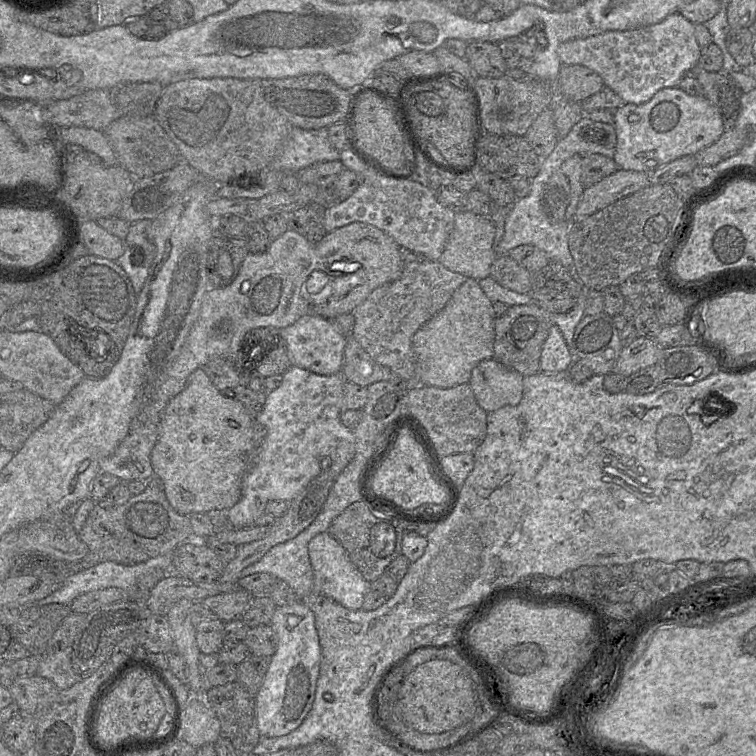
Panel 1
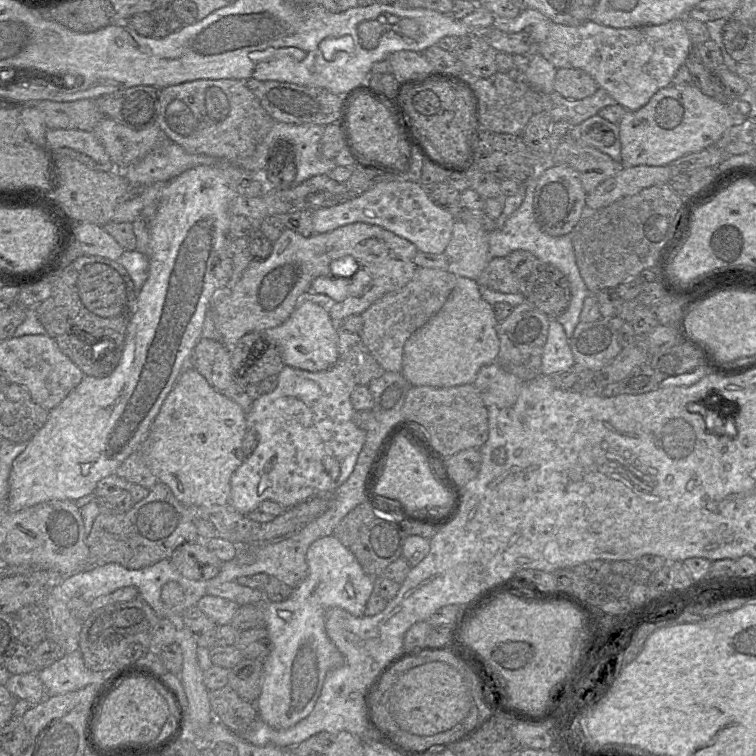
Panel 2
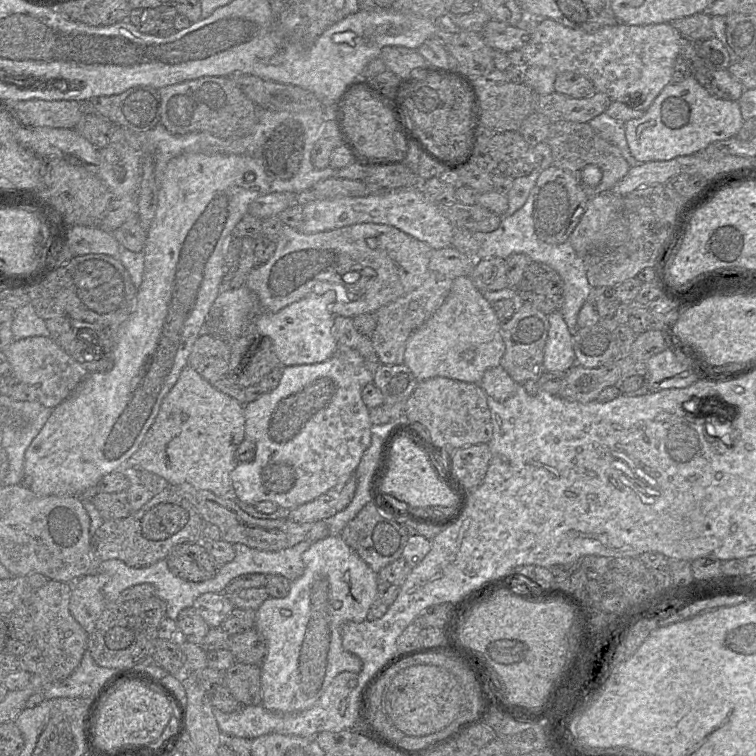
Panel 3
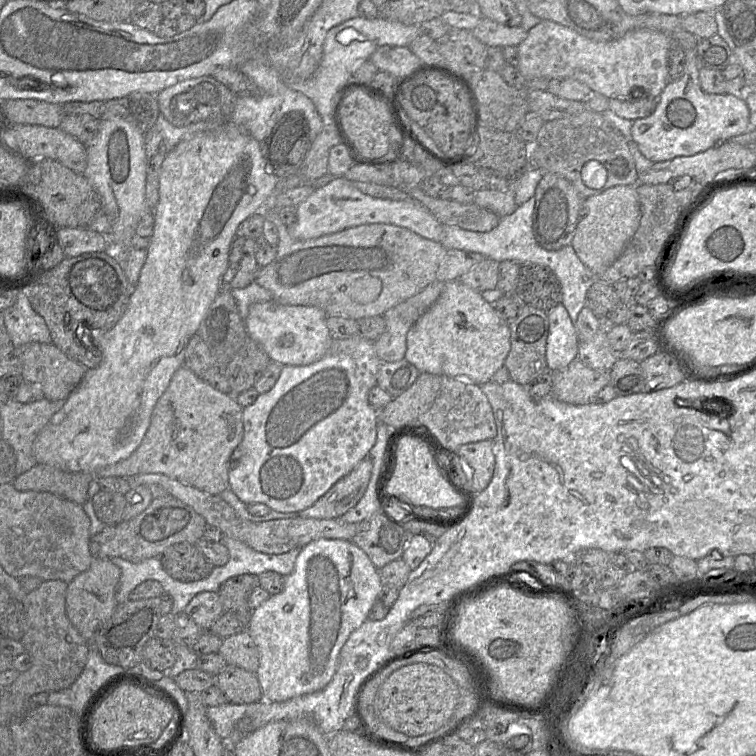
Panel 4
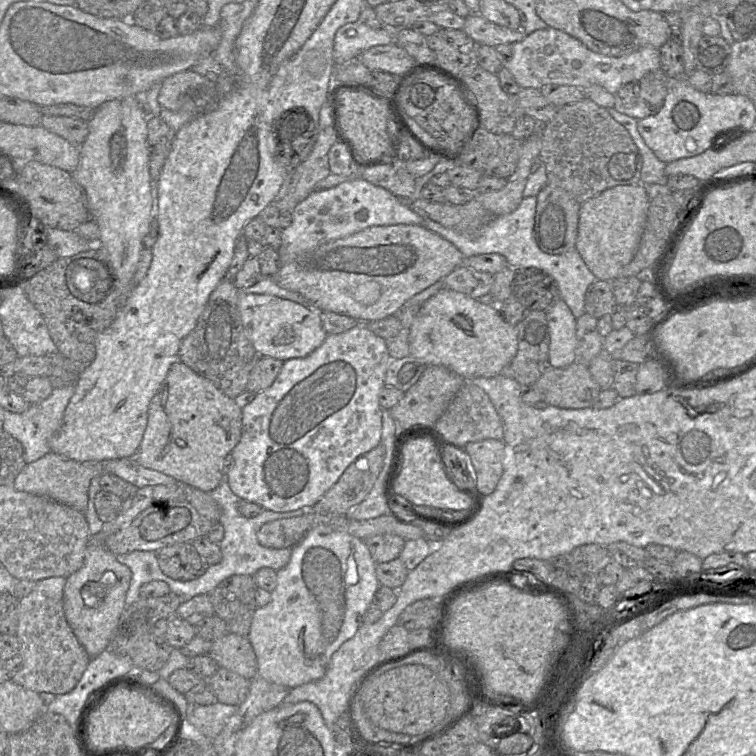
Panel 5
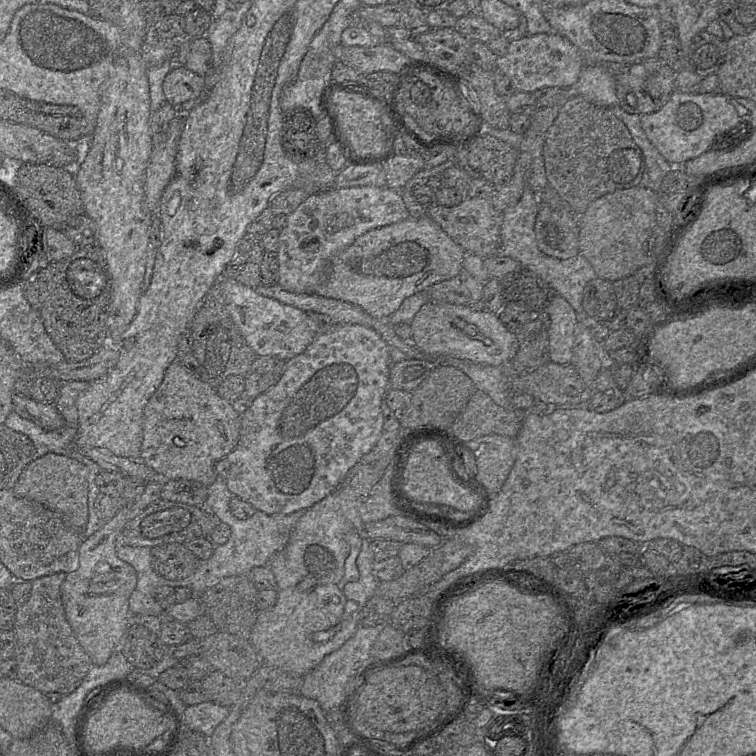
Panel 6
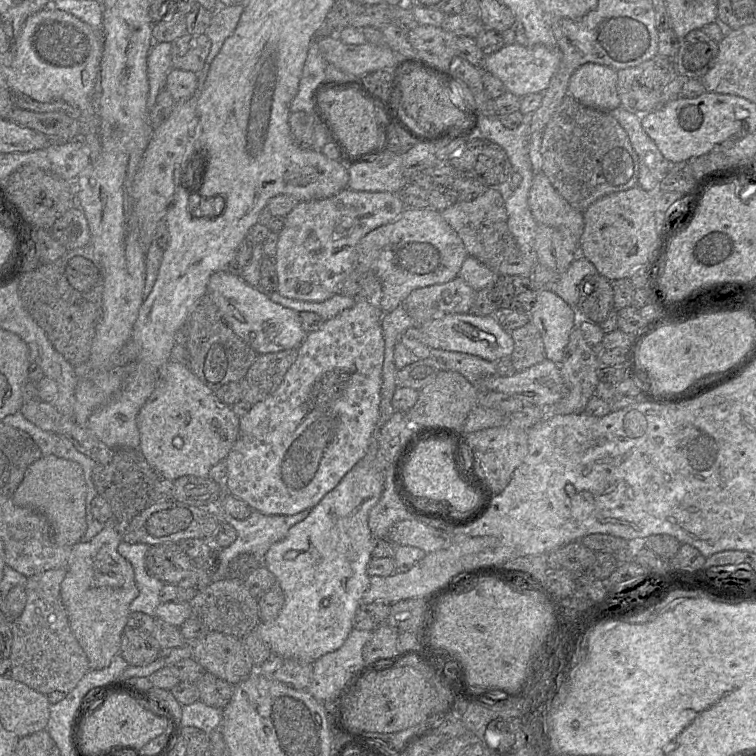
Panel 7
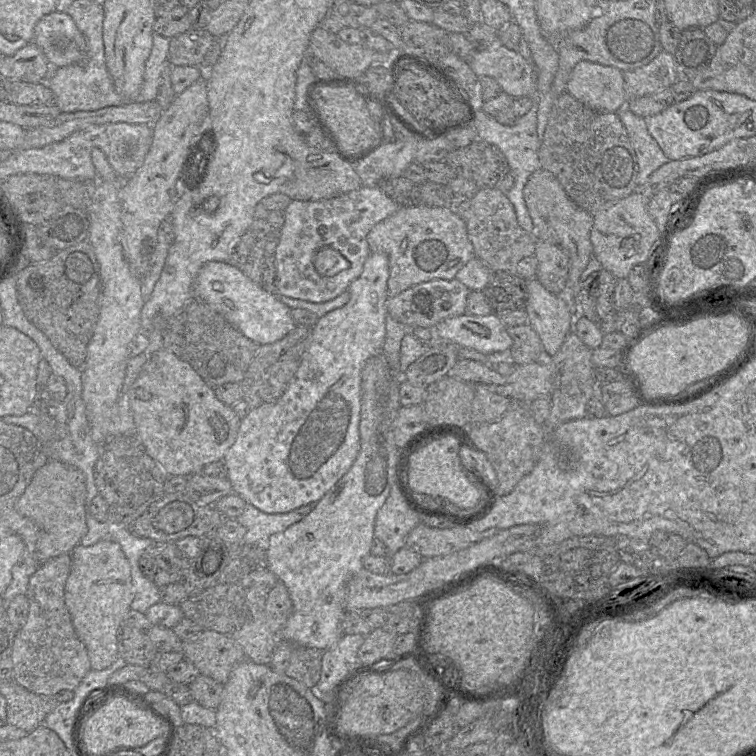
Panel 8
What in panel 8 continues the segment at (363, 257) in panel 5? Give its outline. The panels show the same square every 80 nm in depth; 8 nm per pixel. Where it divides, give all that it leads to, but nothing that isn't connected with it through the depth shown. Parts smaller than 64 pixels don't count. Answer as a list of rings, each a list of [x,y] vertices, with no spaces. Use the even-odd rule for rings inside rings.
[[[454,207],[399,208],[369,231],[367,242],[371,253],[383,253],[388,257],[388,298],[420,283],[456,279],[458,271],[475,257],[466,224],[454,212]]]

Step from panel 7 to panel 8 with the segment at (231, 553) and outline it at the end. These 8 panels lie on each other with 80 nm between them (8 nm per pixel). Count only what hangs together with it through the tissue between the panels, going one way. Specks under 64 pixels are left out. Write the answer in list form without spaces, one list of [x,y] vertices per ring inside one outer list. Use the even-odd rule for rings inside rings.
[[[311,502],[287,513],[264,513],[250,503],[246,503],[242,514],[235,518],[246,528],[246,533],[240,543],[256,544],[267,550],[273,534],[280,533],[303,519],[315,508],[316,504],[317,502]]]

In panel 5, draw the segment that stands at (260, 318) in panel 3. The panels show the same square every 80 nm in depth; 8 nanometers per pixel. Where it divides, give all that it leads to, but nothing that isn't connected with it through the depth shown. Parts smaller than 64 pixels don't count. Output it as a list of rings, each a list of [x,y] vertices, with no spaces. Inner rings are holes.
[[[239,291],[238,312],[246,337],[259,356],[286,361],[303,358],[315,351],[327,337],[318,311],[272,295]]]

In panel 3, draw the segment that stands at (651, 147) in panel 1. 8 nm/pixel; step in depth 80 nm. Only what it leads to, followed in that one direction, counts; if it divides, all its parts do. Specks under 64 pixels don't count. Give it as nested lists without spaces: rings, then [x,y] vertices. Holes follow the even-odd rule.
[[[690,75],[680,83],[665,86],[643,116],[625,122],[625,135],[630,153],[637,161],[664,161],[693,155],[712,143],[736,137],[744,122],[738,101],[724,100],[712,95]]]

